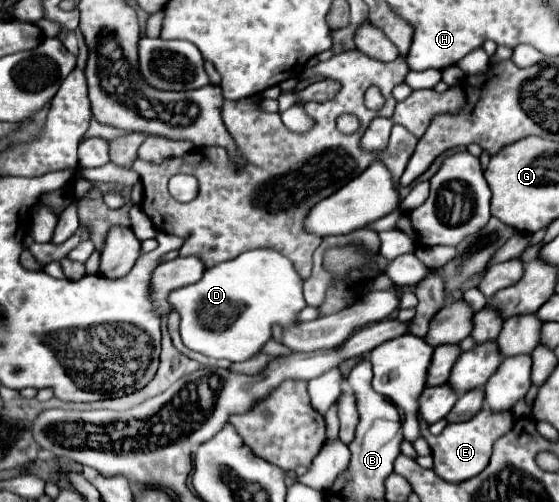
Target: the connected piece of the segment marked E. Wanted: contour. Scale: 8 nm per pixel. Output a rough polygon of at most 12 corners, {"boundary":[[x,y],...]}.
{"boundary":[[511,411],[475,417],[421,435],[433,471],[451,483],[479,475],[491,447],[515,423]]}

